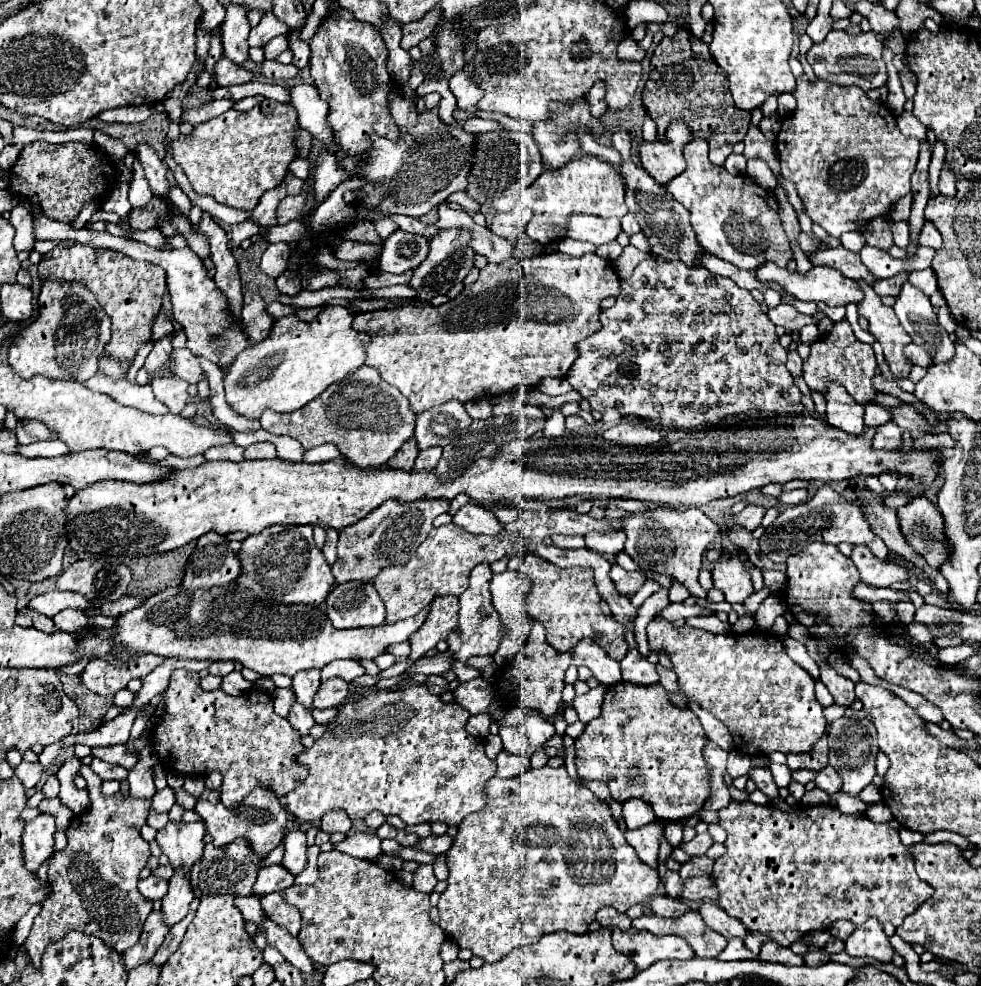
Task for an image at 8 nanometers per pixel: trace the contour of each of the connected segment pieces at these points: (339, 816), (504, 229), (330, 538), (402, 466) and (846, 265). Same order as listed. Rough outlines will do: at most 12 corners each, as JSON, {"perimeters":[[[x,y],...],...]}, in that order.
{"perimeters":[[[344,810],[328,812],[322,830],[345,834],[352,821]],[[530,208],[492,218],[490,230],[516,242],[532,218]],[[326,528],[326,544],[322,548],[326,562],[336,560],[338,530]],[[408,440],[388,460],[388,468],[410,472],[418,456],[416,440]],[[846,248],[810,252],[812,266],[828,266],[852,280],[874,282],[860,256]]]}

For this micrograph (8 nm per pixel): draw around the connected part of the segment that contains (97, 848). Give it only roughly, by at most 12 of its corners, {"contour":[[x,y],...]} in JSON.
{"contour":[[104,798],[50,860],[52,892],[22,944],[34,968],[74,930],[122,954],[152,902],[136,888],[150,856],[150,800]]}

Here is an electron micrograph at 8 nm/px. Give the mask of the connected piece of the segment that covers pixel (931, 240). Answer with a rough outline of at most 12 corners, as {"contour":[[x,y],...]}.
{"contour":[[926,220],[920,232],[920,246],[938,250],[942,236],[934,222]]}

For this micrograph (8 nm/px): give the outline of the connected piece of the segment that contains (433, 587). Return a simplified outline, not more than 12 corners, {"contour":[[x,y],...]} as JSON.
{"contour":[[530,500],[498,536],[432,528],[406,564],[372,584],[386,624],[434,596],[460,596],[482,562],[524,554],[554,534],[622,530]]}

